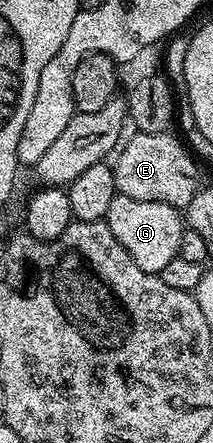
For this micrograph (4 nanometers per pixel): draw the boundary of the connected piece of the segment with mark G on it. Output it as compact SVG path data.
M119 192L114 200L110 200L110 212L106 212L104 221L110 232L114 232L114 240L118 240L118 244L130 252L134 264L151 274L159 274L162 268L166 268L167 262L178 257L186 229L185 219L177 207L165 202L134 200L134 196Z

